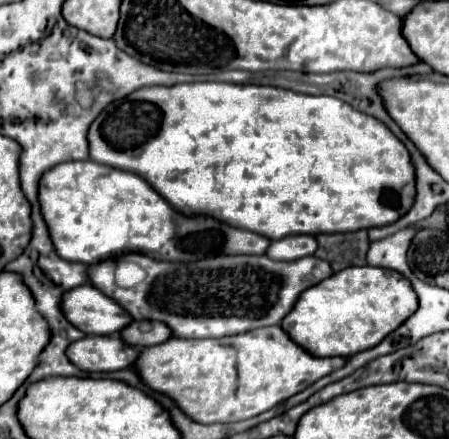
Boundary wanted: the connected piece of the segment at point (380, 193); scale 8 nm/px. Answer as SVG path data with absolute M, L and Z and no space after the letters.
M181 83L175 87L141 87L127 95L121 101L113 101L99 113L99 117L91 123L89 133L89 159L107 167L115 167L121 171L135 173L143 177L177 213L187 217L207 215L215 217L237 229L247 229L259 233L271 241L283 239L287 235L319 235L319 233L347 233L359 229L371 229L381 225L391 225L399 217L403 217L413 201L415 201L415 171L411 165L411 157L405 145L375 117L359 113L351 109L351 105L343 105L341 99L335 97L313 97L301 95L295 91L265 87L265 85L237 85L237 83Z

